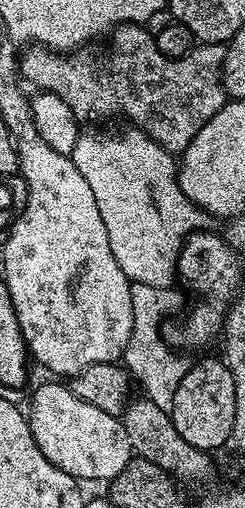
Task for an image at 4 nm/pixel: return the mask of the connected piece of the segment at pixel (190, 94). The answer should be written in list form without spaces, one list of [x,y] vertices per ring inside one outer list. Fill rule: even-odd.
[[[125,24],[111,31],[112,43],[105,50],[77,48],[71,52],[45,50],[43,46],[33,45],[19,55],[20,77],[29,87],[37,91],[62,96],[70,110],[74,112],[77,122],[87,124],[99,118],[112,118],[121,114],[129,118],[135,129],[150,135],[163,149],[183,152],[198,136],[202,124],[214,116],[226,101],[224,85],[220,79],[220,69],[224,63],[224,46],[220,44],[196,44],[180,58],[167,58],[158,47],[155,37],[140,24]]]

